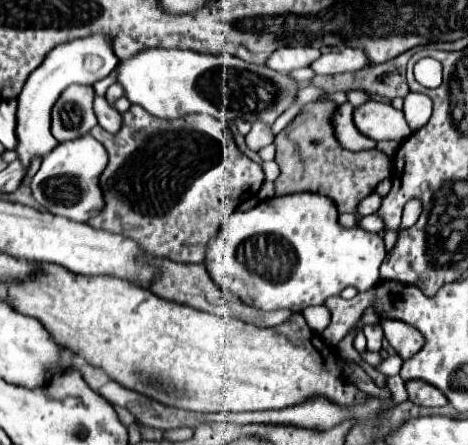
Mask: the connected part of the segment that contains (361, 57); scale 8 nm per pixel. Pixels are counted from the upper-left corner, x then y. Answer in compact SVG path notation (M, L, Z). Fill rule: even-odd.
M344 47L340 53L328 53L328 55L320 55L310 69L318 75L336 75L336 73L352 73L362 69L364 65L368 65L370 61L366 61L366 55L360 49L350 49Z

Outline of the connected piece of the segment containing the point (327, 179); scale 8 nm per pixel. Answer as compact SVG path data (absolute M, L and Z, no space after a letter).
M308 103L294 117L294 121L282 129L276 139L276 163L280 167L280 175L274 181L276 195L292 195L292 193L318 193L332 199L338 207L338 213L358 215L358 203L368 197L376 185L392 175L392 159L378 151L346 151L342 149L330 127L330 115L336 109L334 103Z

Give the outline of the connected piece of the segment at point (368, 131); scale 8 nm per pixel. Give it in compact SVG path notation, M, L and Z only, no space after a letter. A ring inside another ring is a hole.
M370 99L368 103L354 109L354 125L360 133L374 141L404 141L412 135L404 113L394 109L390 103Z

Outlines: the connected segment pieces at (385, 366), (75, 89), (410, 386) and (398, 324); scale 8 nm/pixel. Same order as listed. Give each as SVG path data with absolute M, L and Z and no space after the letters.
M394 353L394 355L390 355L390 357L384 360L384 363L378 367L378 371L384 373L386 377L392 377L392 375L398 375L398 371L400 371L402 365L403 360Z
M70 85L70 89L62 93L56 101L58 107L52 109L52 133L58 143L78 139L96 125L92 101L94 89L86 85Z
M412 379L406 383L406 391L408 391L410 401L416 405L422 405L422 407L442 407L448 403L446 395L438 387L430 385L426 381Z
M384 319L380 325L384 329L384 335L386 335L388 343L396 349L396 353L402 359L408 359L414 353L418 353L418 349L422 349L422 345L426 341L424 335L416 327L404 323L404 321L398 321L398 319L388 321L388 319Z

